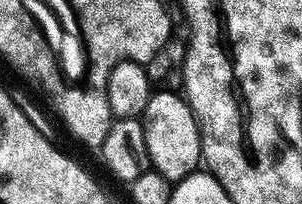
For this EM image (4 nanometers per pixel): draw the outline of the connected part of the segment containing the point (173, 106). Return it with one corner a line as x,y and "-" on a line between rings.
158,90
153,93
148,106
140,117
144,130
144,146
148,146
148,158
153,171
160,173
168,181
177,182
199,171
202,159
202,135
198,129
198,119
178,92

